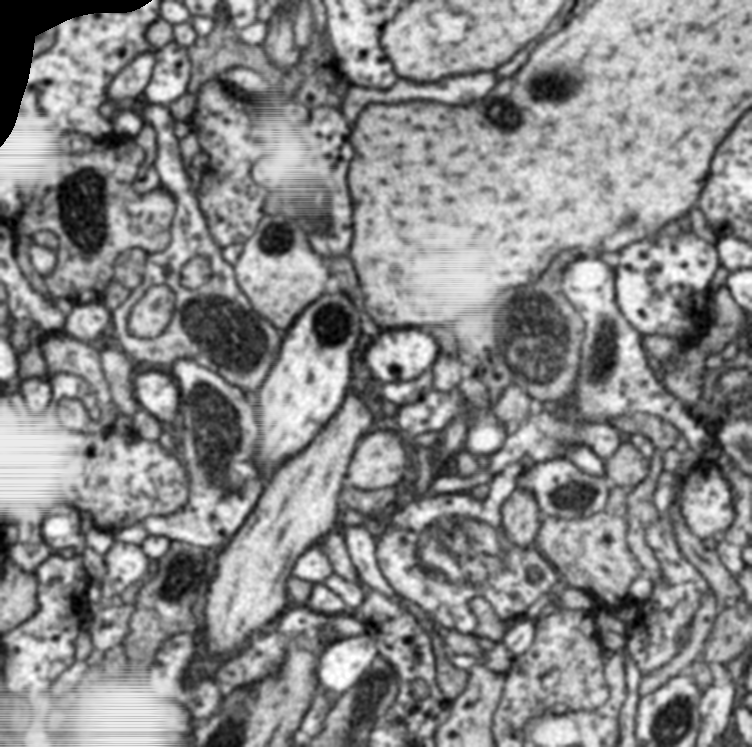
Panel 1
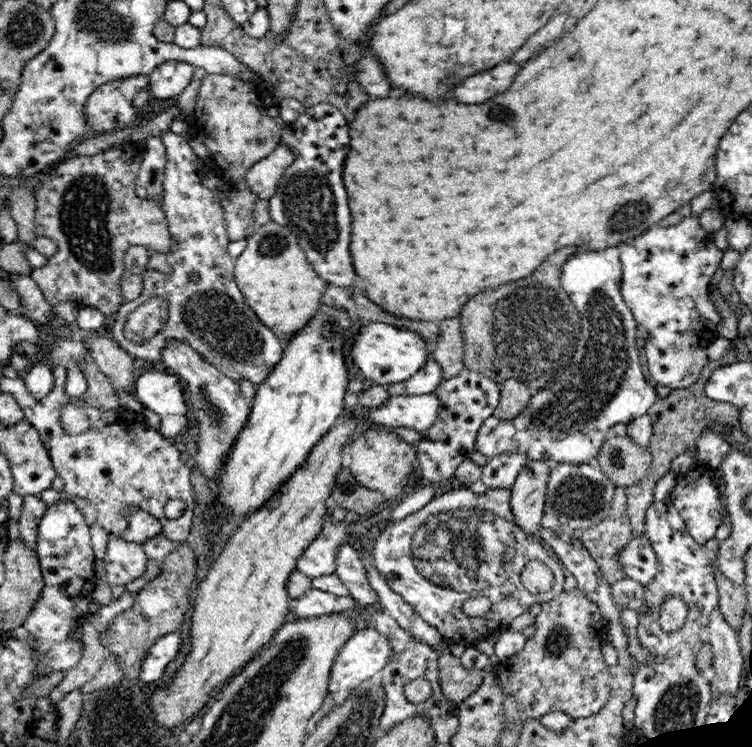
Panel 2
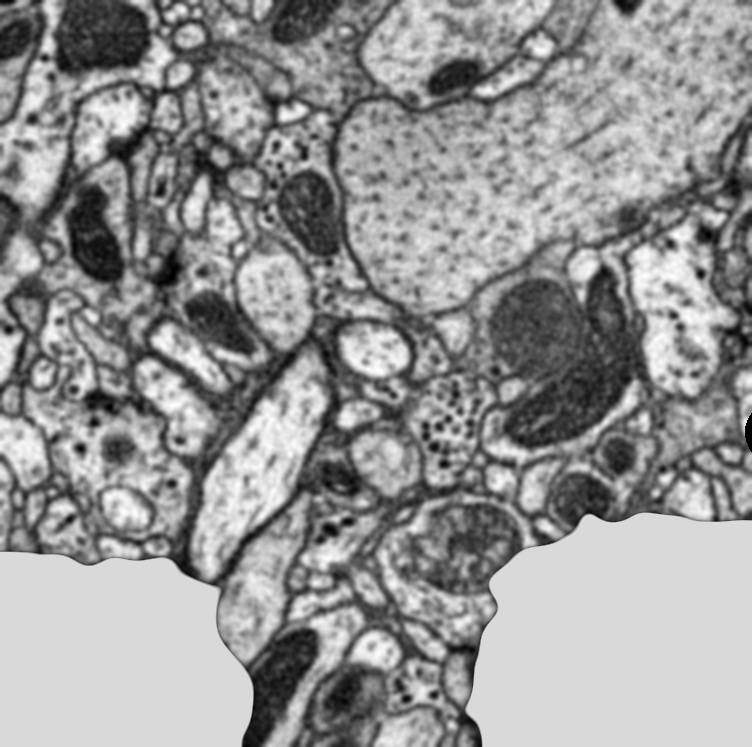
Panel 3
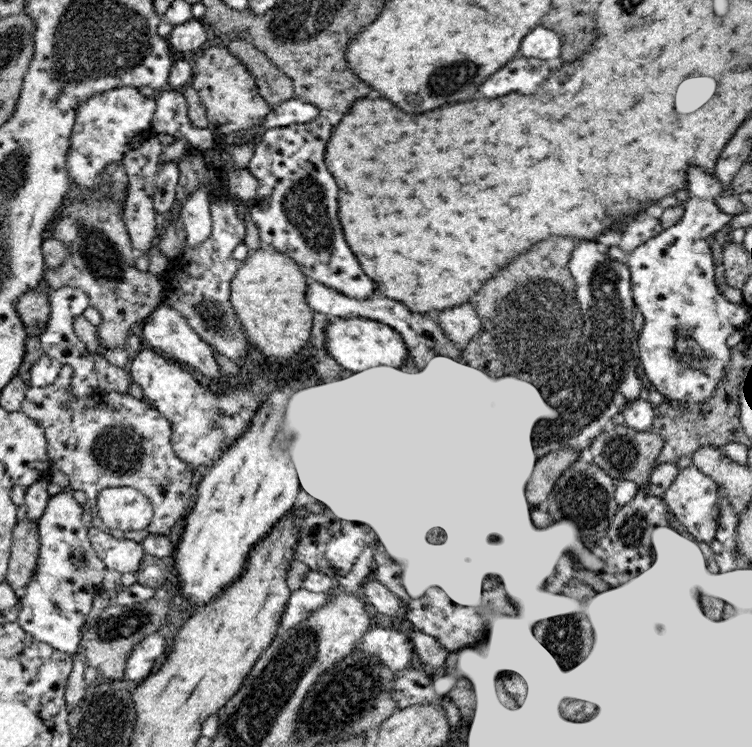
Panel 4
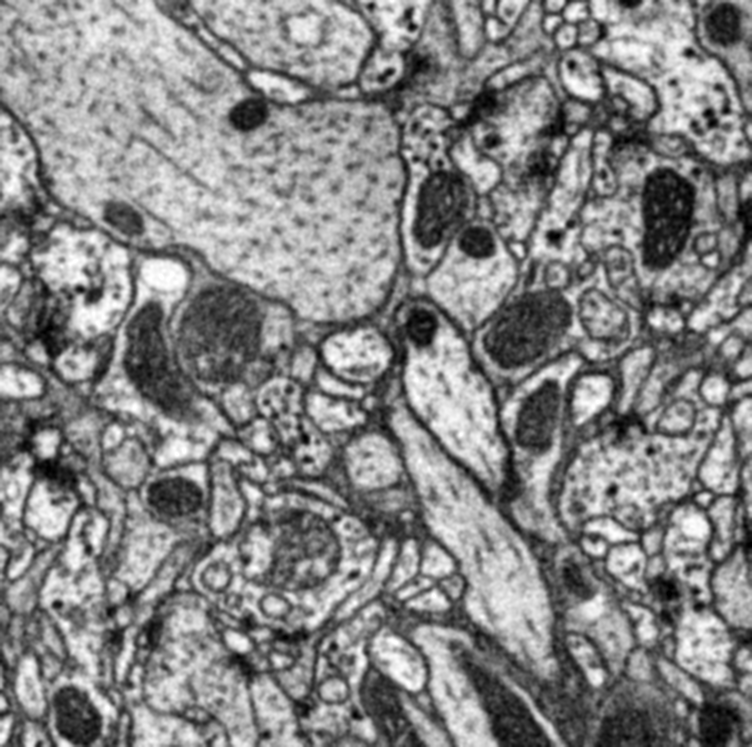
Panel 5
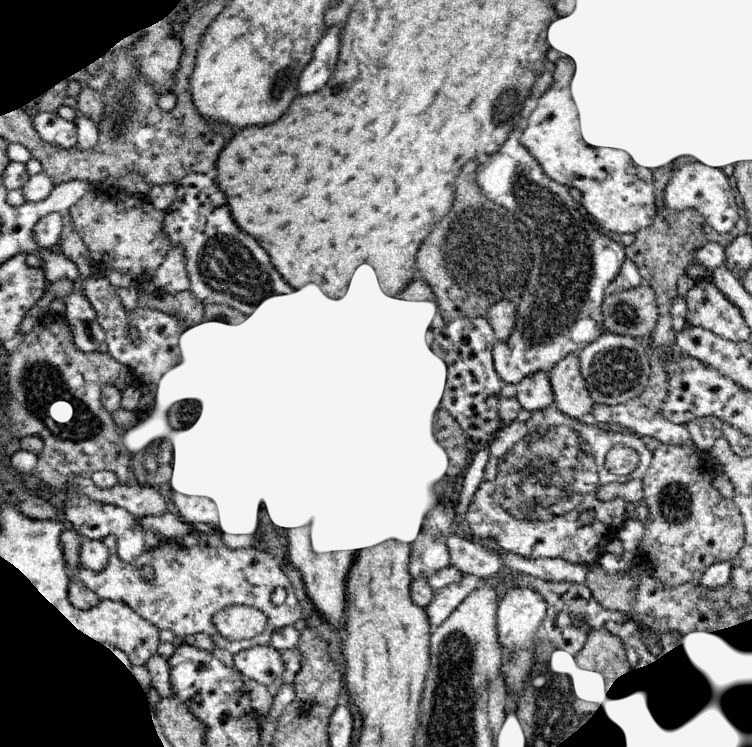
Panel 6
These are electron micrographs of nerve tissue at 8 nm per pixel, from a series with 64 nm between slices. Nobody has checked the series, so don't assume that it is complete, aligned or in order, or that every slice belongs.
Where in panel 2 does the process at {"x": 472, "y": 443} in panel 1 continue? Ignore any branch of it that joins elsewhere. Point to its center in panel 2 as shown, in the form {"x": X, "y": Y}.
{"x": 566, "y": 423}

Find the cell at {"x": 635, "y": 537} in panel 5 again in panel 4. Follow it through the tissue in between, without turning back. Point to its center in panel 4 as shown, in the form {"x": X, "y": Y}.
{"x": 122, "y": 509}

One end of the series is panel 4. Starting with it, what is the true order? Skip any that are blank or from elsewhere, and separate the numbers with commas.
4, 3, 6, 2, 5, 1

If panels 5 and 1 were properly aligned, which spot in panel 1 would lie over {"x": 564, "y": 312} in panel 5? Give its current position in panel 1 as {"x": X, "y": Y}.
{"x": 187, "y": 312}

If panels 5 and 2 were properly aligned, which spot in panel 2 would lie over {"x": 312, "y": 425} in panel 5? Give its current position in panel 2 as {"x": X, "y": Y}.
{"x": 439, "y": 425}

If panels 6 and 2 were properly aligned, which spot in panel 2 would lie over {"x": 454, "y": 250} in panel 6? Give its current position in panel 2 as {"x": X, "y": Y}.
{"x": 508, "y": 311}

